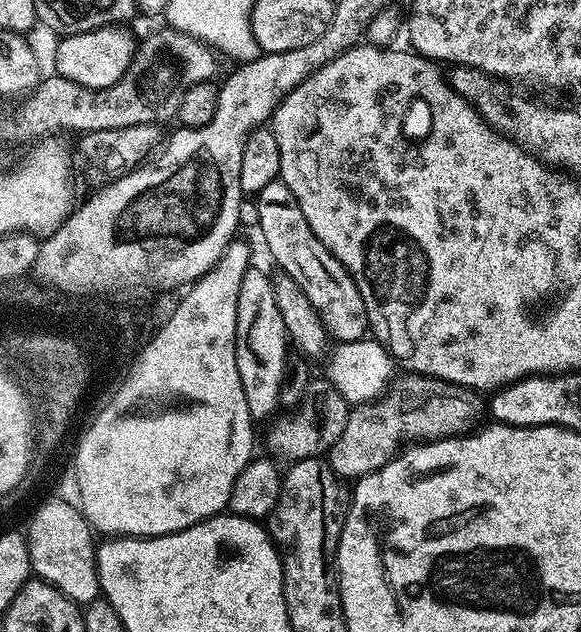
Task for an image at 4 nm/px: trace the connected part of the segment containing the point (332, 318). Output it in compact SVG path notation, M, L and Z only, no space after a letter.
M280 179L272 181L256 195L258 227L271 257L307 295L325 323L327 334L341 344L363 339L369 332L364 301L347 269L328 252L310 228L292 191Z

